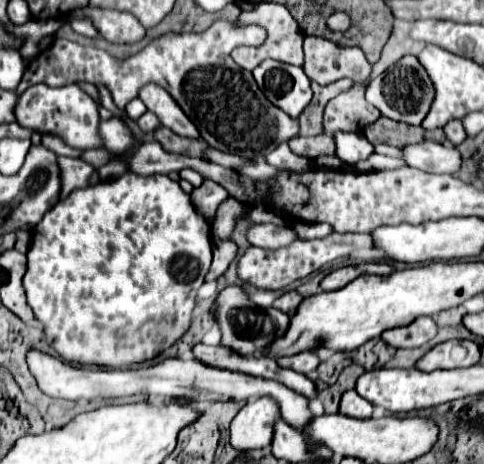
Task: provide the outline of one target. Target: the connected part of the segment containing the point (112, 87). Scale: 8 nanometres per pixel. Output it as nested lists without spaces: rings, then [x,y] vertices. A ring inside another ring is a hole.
[[[215,22],[209,30],[203,34],[165,34],[157,38],[157,42],[151,42],[147,48],[143,48],[139,54],[127,58],[127,60],[115,60],[105,50],[93,48],[93,46],[79,46],[75,42],[55,38],[53,44],[29,60],[23,80],[17,86],[17,94],[23,94],[33,84],[49,84],[49,86],[65,86],[65,84],[77,84],[77,82],[91,82],[95,86],[105,86],[111,92],[111,98],[117,108],[125,108],[127,102],[137,98],[139,90],[153,82],[161,88],[167,88],[167,92],[173,96],[173,100],[181,106],[181,110],[193,120],[193,124],[199,128],[201,138],[215,150],[223,150],[229,154],[237,154],[241,158],[253,158],[253,156],[267,156],[271,150],[277,148],[277,144],[289,142],[299,134],[299,122],[289,118],[283,110],[273,106],[257,88],[253,74],[237,66],[231,58],[231,50],[235,46],[248,45],[260,46],[265,40],[265,30],[261,26],[247,26],[237,28],[235,22]]]

